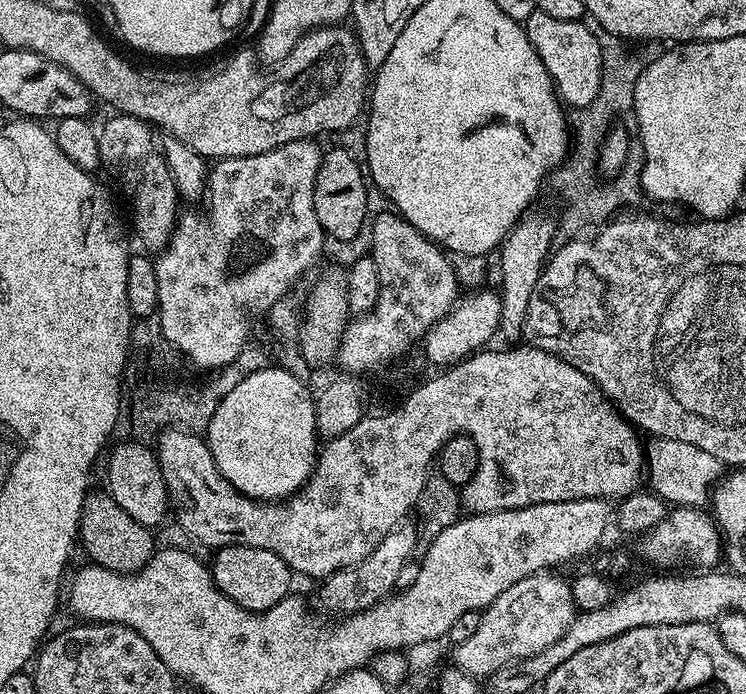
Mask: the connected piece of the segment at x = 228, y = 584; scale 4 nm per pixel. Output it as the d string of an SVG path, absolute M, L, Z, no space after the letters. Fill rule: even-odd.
M231 544L229 548L219 549L216 556L210 560L210 571L216 588L226 594L239 608L245 608L251 612L265 612L270 610L284 597L289 595L294 579L294 573L288 563L271 550L251 548L241 544Z

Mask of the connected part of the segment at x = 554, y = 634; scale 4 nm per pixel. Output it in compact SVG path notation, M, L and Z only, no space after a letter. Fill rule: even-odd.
M556 574L524 576L518 582L514 582L514 586L510 586L510 590L502 590L502 594L498 594L498 598L494 598L494 602L480 612L478 630L474 630L474 634L470 634L470 638L466 638L466 642L455 645L455 667L467 672L473 678L481 678L480 676L491 678L497 672L507 669L521 660L526 660L528 657L546 650L546 646L558 642L558 638L562 638L562 634L570 626L572 617L576 615L578 609L572 601L571 583L567 579L564 581L560 576L552 575Z

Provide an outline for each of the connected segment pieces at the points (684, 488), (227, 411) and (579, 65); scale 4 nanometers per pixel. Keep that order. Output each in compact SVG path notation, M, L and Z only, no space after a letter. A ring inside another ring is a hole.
M664 436L649 439L646 444L646 484L665 502L681 508L700 508L707 505L710 493L725 475L725 465L714 454L690 446L690 442L668 440Z
M284 368L259 369L242 378L238 386L218 402L214 416L210 418L206 439L218 470L242 495L251 500L283 501L303 488L316 466L318 433L313 393L308 393L307 386Z
M535 12L534 14L530 14L530 18L524 21L524 33L528 35L530 38L530 42L534 46L534 50L538 54L538 58L542 58L542 66L546 66L546 70L548 71L548 77L552 80L553 85L556 89L557 97L565 105L572 104L571 107L573 109L578 108L587 108L588 103L590 103L595 96L600 92L600 69L602 67L602 40L599 40L598 37L595 36L594 33L591 32L590 29L587 28L587 23L581 22L579 20L575 20L574 22L562 22L562 18L550 18L550 14L542 14L541 12Z

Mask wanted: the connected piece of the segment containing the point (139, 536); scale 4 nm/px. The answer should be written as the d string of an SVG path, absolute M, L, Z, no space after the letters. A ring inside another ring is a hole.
M92 490L85 496L80 515L78 544L79 547L84 547L85 554L89 556L87 559L91 563L102 566L111 572L127 572L129 574L138 572L148 565L149 558L154 555L152 536L153 533L150 529L134 522L134 518L130 518L130 514L126 514L126 510L122 510L122 506L118 506L118 502L114 502L114 498L107 491L96 492L96 490Z

